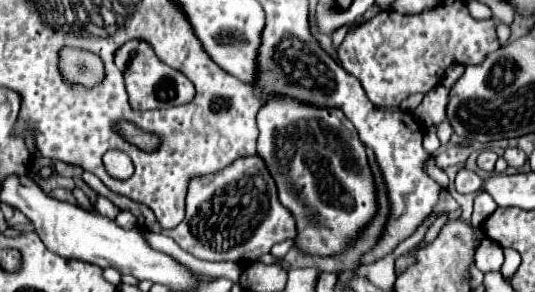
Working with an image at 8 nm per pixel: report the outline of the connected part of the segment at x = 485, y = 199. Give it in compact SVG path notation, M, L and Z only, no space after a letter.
M479 193L477 199L475 199L475 211L473 211L473 217L471 217L471 223L475 227L481 227L481 223L495 211L495 203L491 199L489 193Z

